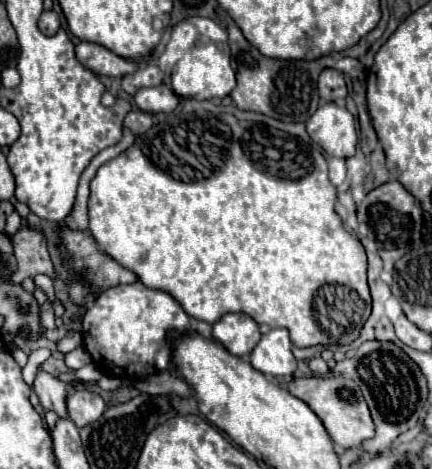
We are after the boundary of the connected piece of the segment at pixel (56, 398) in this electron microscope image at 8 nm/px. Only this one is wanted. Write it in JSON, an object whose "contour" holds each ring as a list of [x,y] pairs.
{"contour":[[[39,370],[35,376],[35,392],[45,410],[55,410],[59,416],[67,416],[67,394],[75,392],[73,382],[61,382],[45,370]]]}

